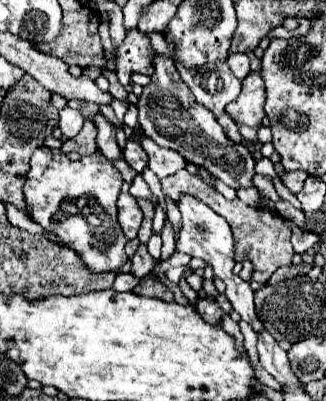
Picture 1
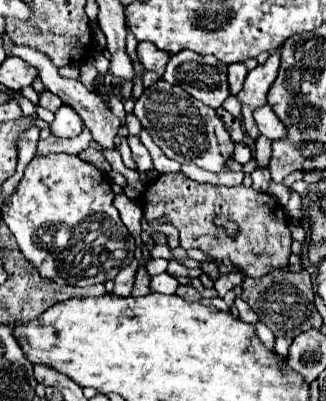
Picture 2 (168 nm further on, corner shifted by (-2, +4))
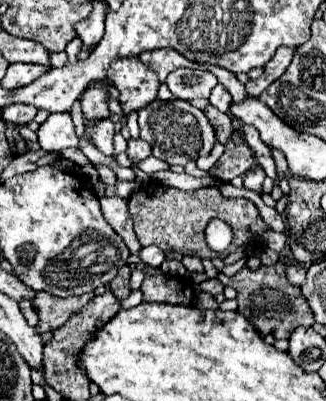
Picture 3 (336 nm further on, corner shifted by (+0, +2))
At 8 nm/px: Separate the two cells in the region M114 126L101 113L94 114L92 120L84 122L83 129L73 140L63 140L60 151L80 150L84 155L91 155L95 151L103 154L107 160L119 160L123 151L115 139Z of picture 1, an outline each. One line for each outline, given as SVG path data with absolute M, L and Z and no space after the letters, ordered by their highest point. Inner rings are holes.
M101 113L94 114L92 121L96 126L96 146L98 146L98 152L103 154L107 160L114 161L122 158L123 151L115 139L114 126Z
M90 119L86 120L83 125L83 129L80 130L79 134L73 138L73 140L63 140L63 145L60 151L67 152L67 150L80 150L84 155L91 155L98 151L96 146L96 126Z

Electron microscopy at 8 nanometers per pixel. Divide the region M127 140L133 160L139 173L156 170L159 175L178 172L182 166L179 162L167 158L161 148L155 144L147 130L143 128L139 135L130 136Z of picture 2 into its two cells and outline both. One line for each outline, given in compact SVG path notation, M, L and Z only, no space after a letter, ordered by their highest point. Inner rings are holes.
M145 128L140 131L138 137L150 153L149 155L151 155L152 157L151 161L153 162L153 169L156 170L159 175L179 171L179 168L182 165L179 162L176 162L175 160L167 158L167 156L165 156L161 151L161 148L159 148L157 144L152 141L153 138L151 138L149 132L147 132Z
M138 135L130 136L127 140L129 148L131 148L131 153L133 155L133 160L136 163L136 167L139 173L151 172L153 170L153 162L150 153L147 148L143 145L142 141Z

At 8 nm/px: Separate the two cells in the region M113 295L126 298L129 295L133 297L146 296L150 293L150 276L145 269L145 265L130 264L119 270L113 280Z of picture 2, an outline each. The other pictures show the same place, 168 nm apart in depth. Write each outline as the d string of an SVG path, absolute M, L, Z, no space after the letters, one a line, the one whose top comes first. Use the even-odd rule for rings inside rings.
M130 264L123 268L123 270L119 270L117 276L115 276L113 282L113 295L117 295L121 298L126 298L131 295L131 291L133 288L133 283L135 279L135 273L137 273L138 264Z
M138 264L137 273L135 273L135 279L131 295L133 297L146 296L150 293L150 276L145 269L145 265Z

